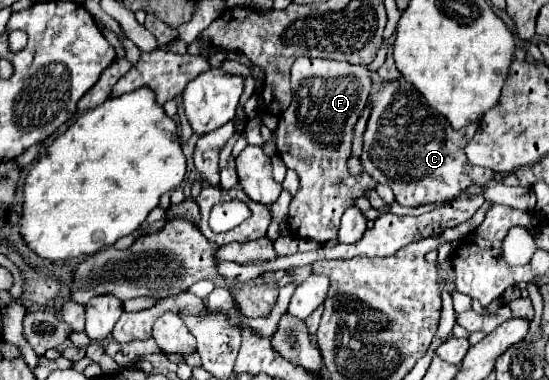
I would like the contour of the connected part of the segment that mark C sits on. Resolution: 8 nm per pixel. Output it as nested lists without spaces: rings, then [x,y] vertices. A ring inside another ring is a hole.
[[[400,77],[394,81],[372,83],[368,105],[372,111],[364,131],[364,149],[360,155],[362,171],[376,183],[390,185],[400,205],[442,205],[456,199],[466,187],[488,185],[494,179],[490,169],[472,165],[464,153],[464,147],[474,137],[478,123],[472,123],[460,131],[452,129],[448,119],[432,111],[408,79]]]

